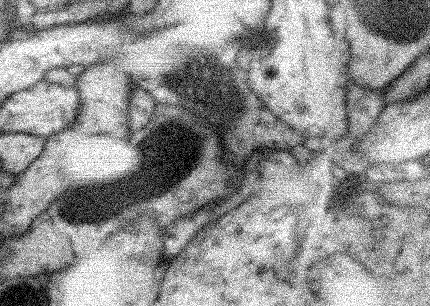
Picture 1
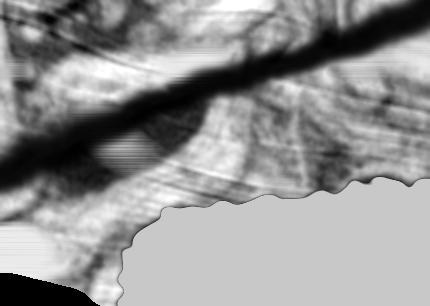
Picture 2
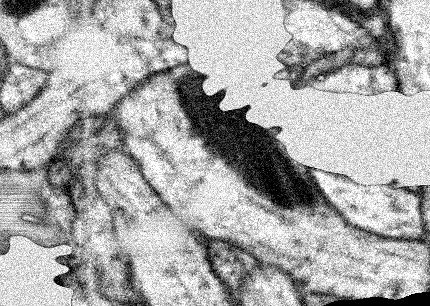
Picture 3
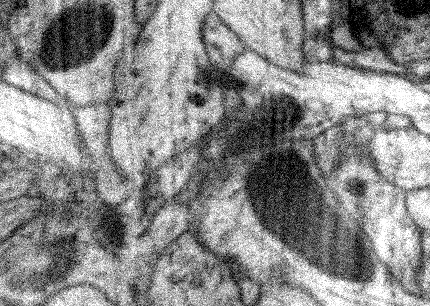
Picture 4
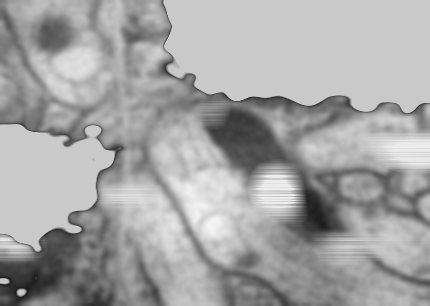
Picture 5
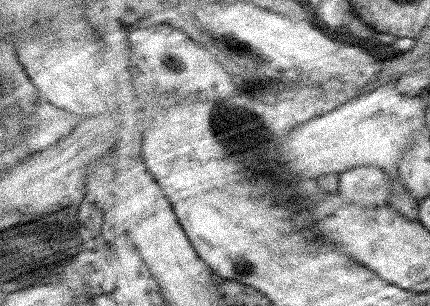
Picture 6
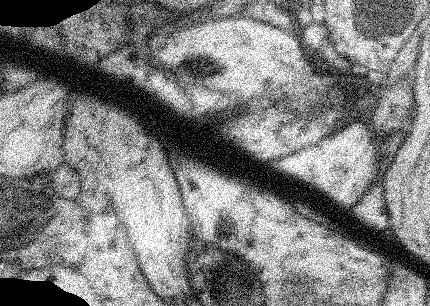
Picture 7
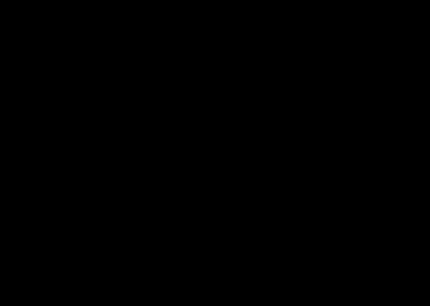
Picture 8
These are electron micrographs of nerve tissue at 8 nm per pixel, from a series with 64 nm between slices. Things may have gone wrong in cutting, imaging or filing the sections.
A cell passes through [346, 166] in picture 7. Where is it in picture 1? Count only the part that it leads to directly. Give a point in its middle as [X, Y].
[43, 111]

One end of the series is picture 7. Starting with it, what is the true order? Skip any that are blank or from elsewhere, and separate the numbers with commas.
7, 6, 5, 3, 2, 4, 1

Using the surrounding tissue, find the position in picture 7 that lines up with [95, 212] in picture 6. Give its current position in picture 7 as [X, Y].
[74, 175]

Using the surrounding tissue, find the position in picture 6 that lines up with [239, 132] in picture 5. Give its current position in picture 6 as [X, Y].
[240, 131]

